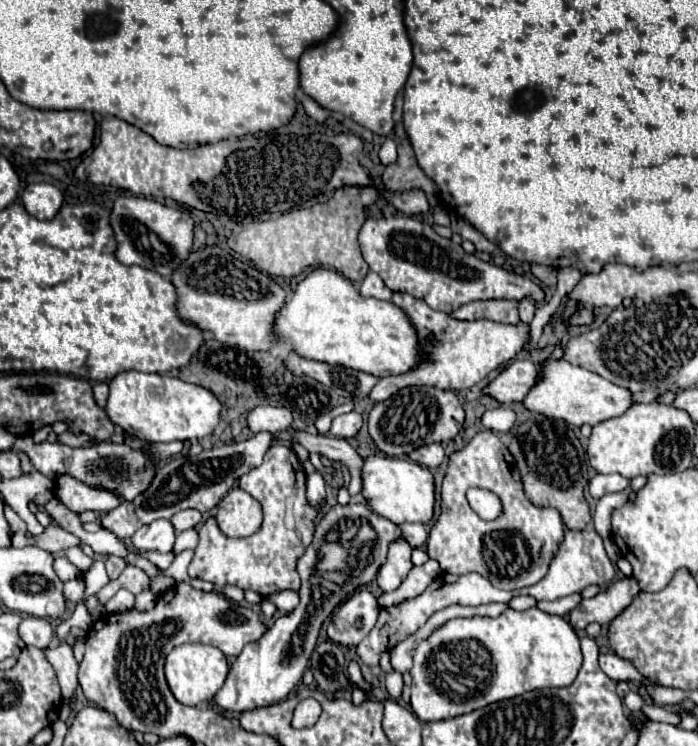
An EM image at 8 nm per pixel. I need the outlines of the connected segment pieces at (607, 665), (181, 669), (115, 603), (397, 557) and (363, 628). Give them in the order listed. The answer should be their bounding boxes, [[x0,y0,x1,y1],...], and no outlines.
[[599,652,643,682],[165,644,229,706],[105,588,135,614],[377,538,413,592],[327,590,379,646]]

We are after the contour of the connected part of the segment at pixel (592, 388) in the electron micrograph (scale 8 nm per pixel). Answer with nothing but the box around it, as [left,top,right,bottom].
[525,358,635,426]

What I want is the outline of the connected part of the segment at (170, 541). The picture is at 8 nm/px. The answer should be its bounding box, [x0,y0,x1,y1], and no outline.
[131,520,175,552]

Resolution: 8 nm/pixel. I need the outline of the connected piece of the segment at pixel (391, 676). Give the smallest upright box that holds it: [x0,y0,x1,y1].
[385,672,403,698]

